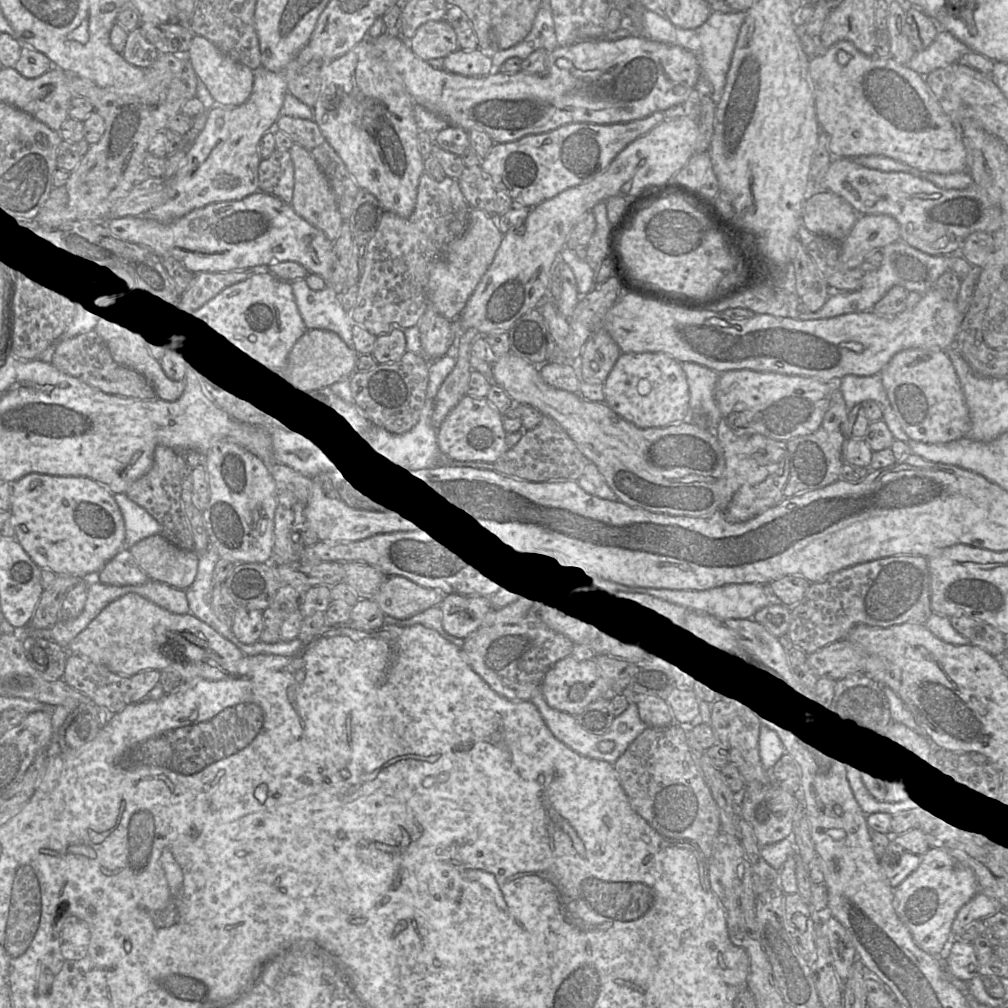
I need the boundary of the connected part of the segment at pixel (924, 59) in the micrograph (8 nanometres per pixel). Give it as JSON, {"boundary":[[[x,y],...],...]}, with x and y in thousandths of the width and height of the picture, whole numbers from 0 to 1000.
{"boundary":[[[933,30],[925,44],[915,52],[907,54],[900,65],[919,76],[925,70],[951,62],[962,49],[941,31]]]}

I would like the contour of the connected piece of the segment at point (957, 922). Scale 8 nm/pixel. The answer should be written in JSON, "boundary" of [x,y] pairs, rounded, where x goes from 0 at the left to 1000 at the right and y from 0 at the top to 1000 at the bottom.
{"boundary":[[[971,884],[949,905],[943,920],[944,929],[952,927],[963,915],[969,915],[991,903],[991,896],[986,891]]]}

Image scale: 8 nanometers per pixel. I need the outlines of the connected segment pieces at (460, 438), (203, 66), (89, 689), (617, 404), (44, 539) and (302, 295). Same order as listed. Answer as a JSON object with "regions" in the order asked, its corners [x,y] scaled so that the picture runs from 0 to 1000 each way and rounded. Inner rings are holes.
{"regions":[[[[462,391],[448,407],[438,426],[437,445],[441,452],[451,457],[491,459],[504,446],[502,432],[498,411],[483,395],[467,394]]],[[[194,34],[191,36],[185,57],[214,104],[234,106],[243,102],[248,96],[252,82],[252,70],[219,51],[203,37]]],[[[68,649],[62,675],[72,684],[85,689],[98,701],[104,701],[111,707],[121,705],[125,700],[141,695],[147,688],[158,678],[160,667],[156,665],[145,665],[132,671],[122,671],[109,666],[102,660],[94,659],[81,651]]],[[[617,350],[599,383],[601,400],[632,424],[660,424],[685,414],[685,389],[677,361],[660,350]]],[[[29,469],[12,480],[11,503],[9,507],[11,509],[11,521],[15,527],[15,535],[17,538],[39,563],[51,565],[56,570],[93,574],[102,562],[124,543],[123,517],[120,507],[113,496],[113,491],[105,483],[87,473]]],[[[303,277],[289,279],[291,293],[297,312],[305,325],[325,327],[333,330],[345,344],[352,346],[350,338],[350,318],[343,310],[336,294],[323,284],[320,288],[309,288]]]]}

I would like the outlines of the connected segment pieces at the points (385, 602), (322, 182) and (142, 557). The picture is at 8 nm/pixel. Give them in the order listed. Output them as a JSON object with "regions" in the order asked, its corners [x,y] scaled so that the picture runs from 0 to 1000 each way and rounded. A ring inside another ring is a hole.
{"regions":[[[[386,571],[371,591],[379,606],[394,614],[405,614],[436,600],[441,590],[400,572]]],[[[291,143],[287,153],[292,166],[292,188],[288,201],[293,211],[332,240],[341,218],[335,208],[332,192],[313,158],[298,144]]],[[[161,530],[143,534],[127,545],[150,575],[179,585],[186,585],[193,576],[198,552],[175,543]]]]}

